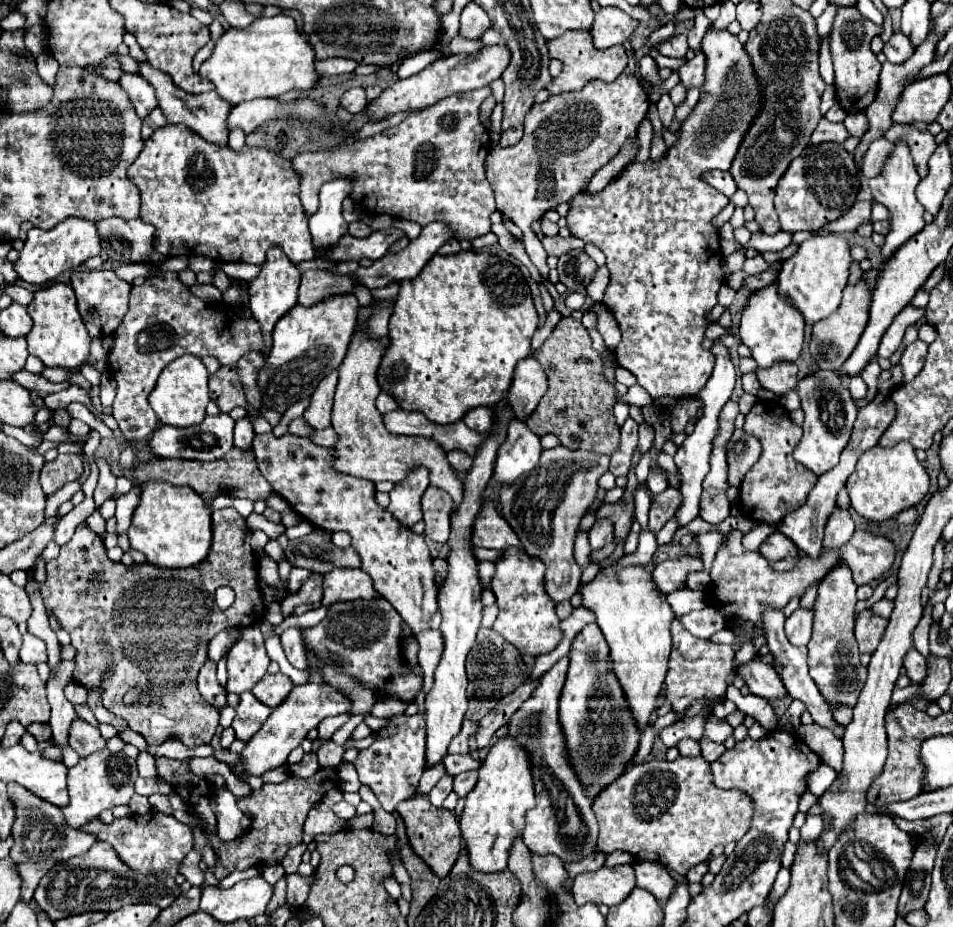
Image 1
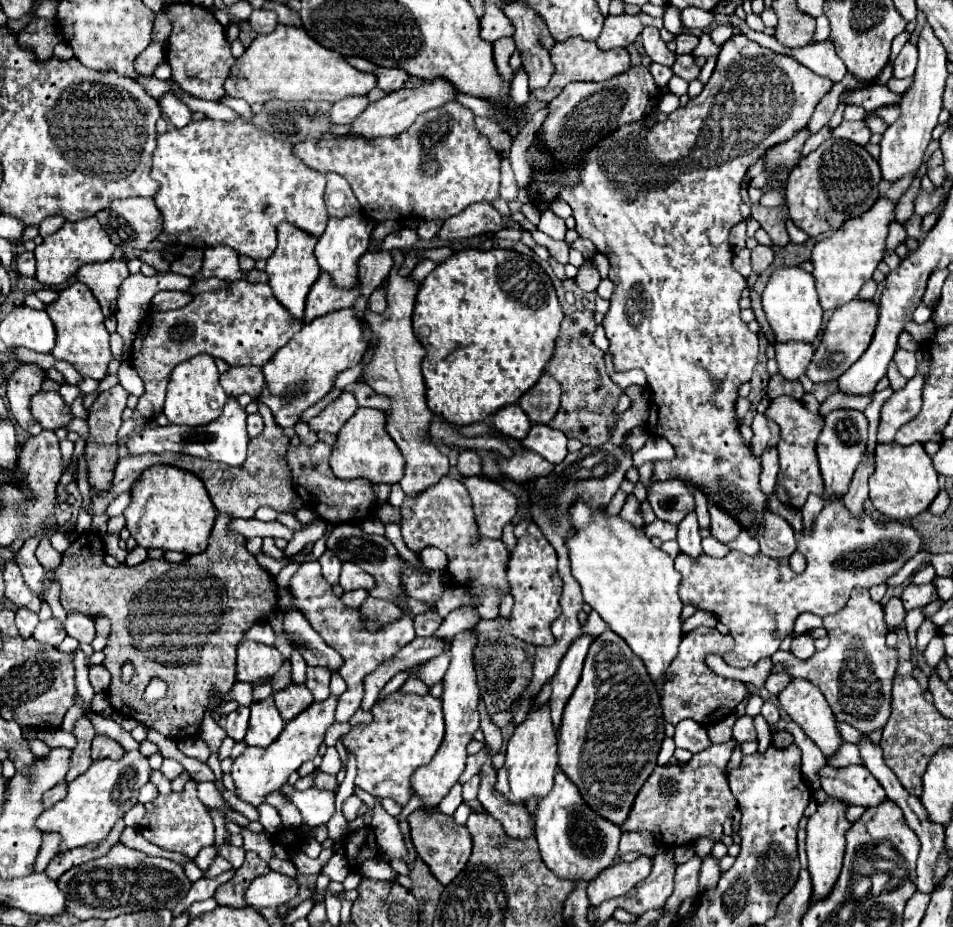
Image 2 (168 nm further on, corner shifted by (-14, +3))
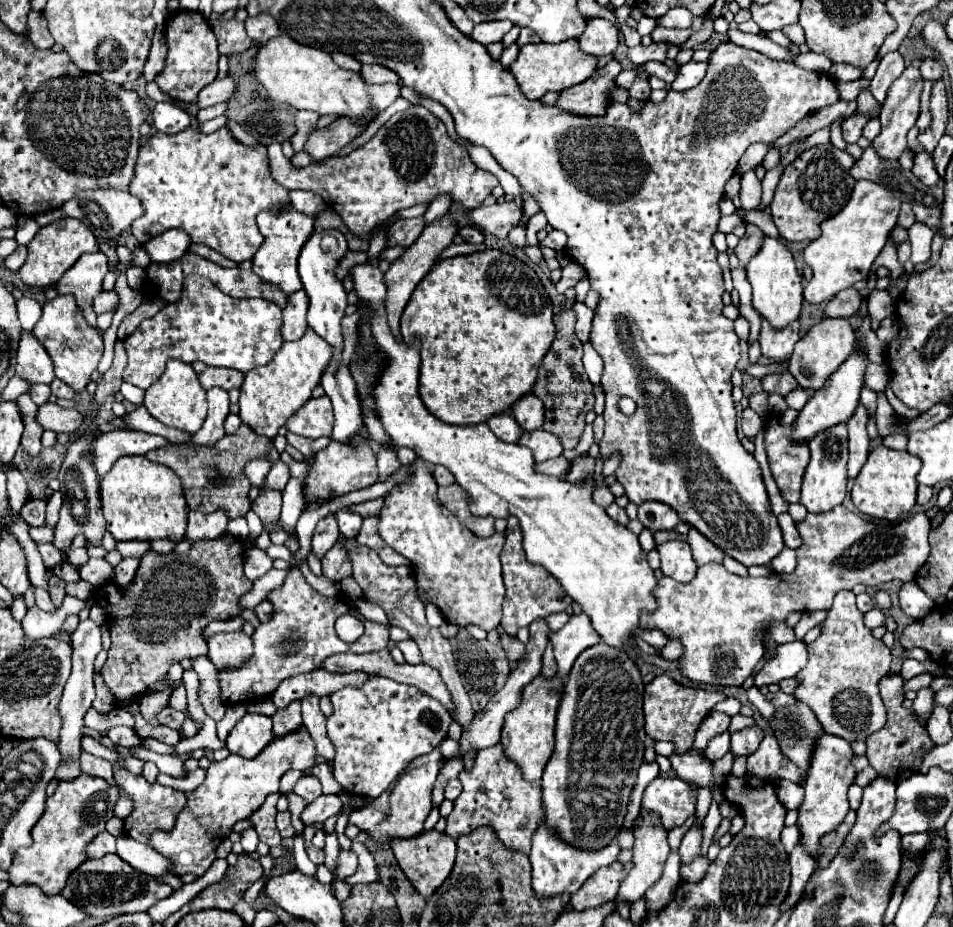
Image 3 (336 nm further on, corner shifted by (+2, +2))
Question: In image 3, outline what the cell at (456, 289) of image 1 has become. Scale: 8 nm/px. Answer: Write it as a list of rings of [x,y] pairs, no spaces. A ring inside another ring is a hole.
[[[482,251],[482,253],[460,255],[460,257],[438,261],[426,273],[426,277],[416,285],[416,289],[414,289],[414,293],[412,293],[400,319],[400,332],[404,343],[412,345],[416,339],[420,339],[420,357],[422,357],[422,363],[420,363],[420,397],[422,397],[426,409],[434,417],[438,417],[440,421],[450,423],[450,425],[474,425],[480,421],[488,421],[492,415],[510,409],[510,405],[516,399],[530,393],[530,389],[536,381],[536,375],[538,375],[538,365],[554,341],[554,331],[556,329],[552,323],[552,307],[550,307],[550,299],[546,299],[546,289],[540,285],[538,277],[534,275],[534,271],[524,261],[516,259],[510,253],[502,253],[502,251]]]

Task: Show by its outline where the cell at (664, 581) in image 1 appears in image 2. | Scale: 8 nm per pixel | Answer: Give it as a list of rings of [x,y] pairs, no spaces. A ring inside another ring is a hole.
[[[826,502],[812,524],[812,533],[797,534],[797,550],[808,564],[802,574],[794,574],[788,562],[780,566],[778,560],[764,554],[752,558],[730,552],[724,558],[714,558],[702,553],[700,560],[688,560],[684,554],[676,558],[676,570],[682,574],[680,600],[716,616],[718,622],[730,628],[734,648],[724,654],[728,666],[748,668],[772,656],[780,642],[794,632],[794,620],[802,612],[834,614],[844,608],[852,588],[884,584],[922,550],[922,538],[918,532],[914,536],[912,526],[880,522],[866,514],[856,518],[842,502]]]

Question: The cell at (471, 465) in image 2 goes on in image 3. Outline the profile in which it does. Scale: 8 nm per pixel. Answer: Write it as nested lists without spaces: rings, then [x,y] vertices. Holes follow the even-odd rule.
[[[436,465],[436,469],[434,469],[434,479],[436,479],[438,485],[452,485],[452,483],[454,483],[452,473],[450,473],[444,465]]]

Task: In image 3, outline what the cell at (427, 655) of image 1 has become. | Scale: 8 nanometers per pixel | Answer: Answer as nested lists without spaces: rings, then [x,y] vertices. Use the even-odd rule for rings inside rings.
[[[314,669],[312,673],[288,677],[282,681],[272,695],[276,707],[286,707],[294,699],[302,699],[306,695],[315,694],[319,697],[329,696],[332,691],[348,687],[348,685],[364,685],[368,681],[368,673],[328,673],[324,669]]]

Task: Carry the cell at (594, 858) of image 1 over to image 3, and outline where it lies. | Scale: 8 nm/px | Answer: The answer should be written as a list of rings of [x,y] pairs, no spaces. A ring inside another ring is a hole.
[[[622,827],[620,835],[616,835],[616,841],[618,841],[620,849],[632,849],[632,845],[634,845],[634,829],[632,827],[630,829]]]

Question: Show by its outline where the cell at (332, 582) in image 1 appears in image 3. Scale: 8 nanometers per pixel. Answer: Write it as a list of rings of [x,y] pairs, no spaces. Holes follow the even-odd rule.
[[[336,543],[322,559],[322,575],[330,581],[342,581],[344,577],[350,577],[352,575],[352,563],[350,563],[350,557],[346,553],[346,549]]]

